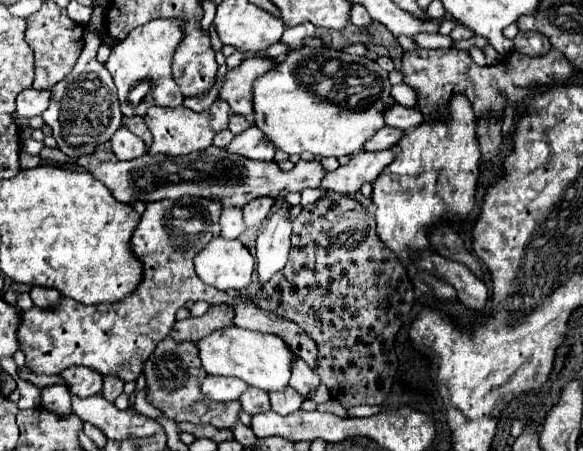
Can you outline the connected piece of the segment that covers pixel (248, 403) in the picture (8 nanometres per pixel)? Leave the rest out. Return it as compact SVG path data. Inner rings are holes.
M248 387L240 399L242 403L242 409L250 415L256 415L256 413L262 413L262 411L268 411L270 409L270 399L268 399L268 393L266 391L260 391L256 387Z

